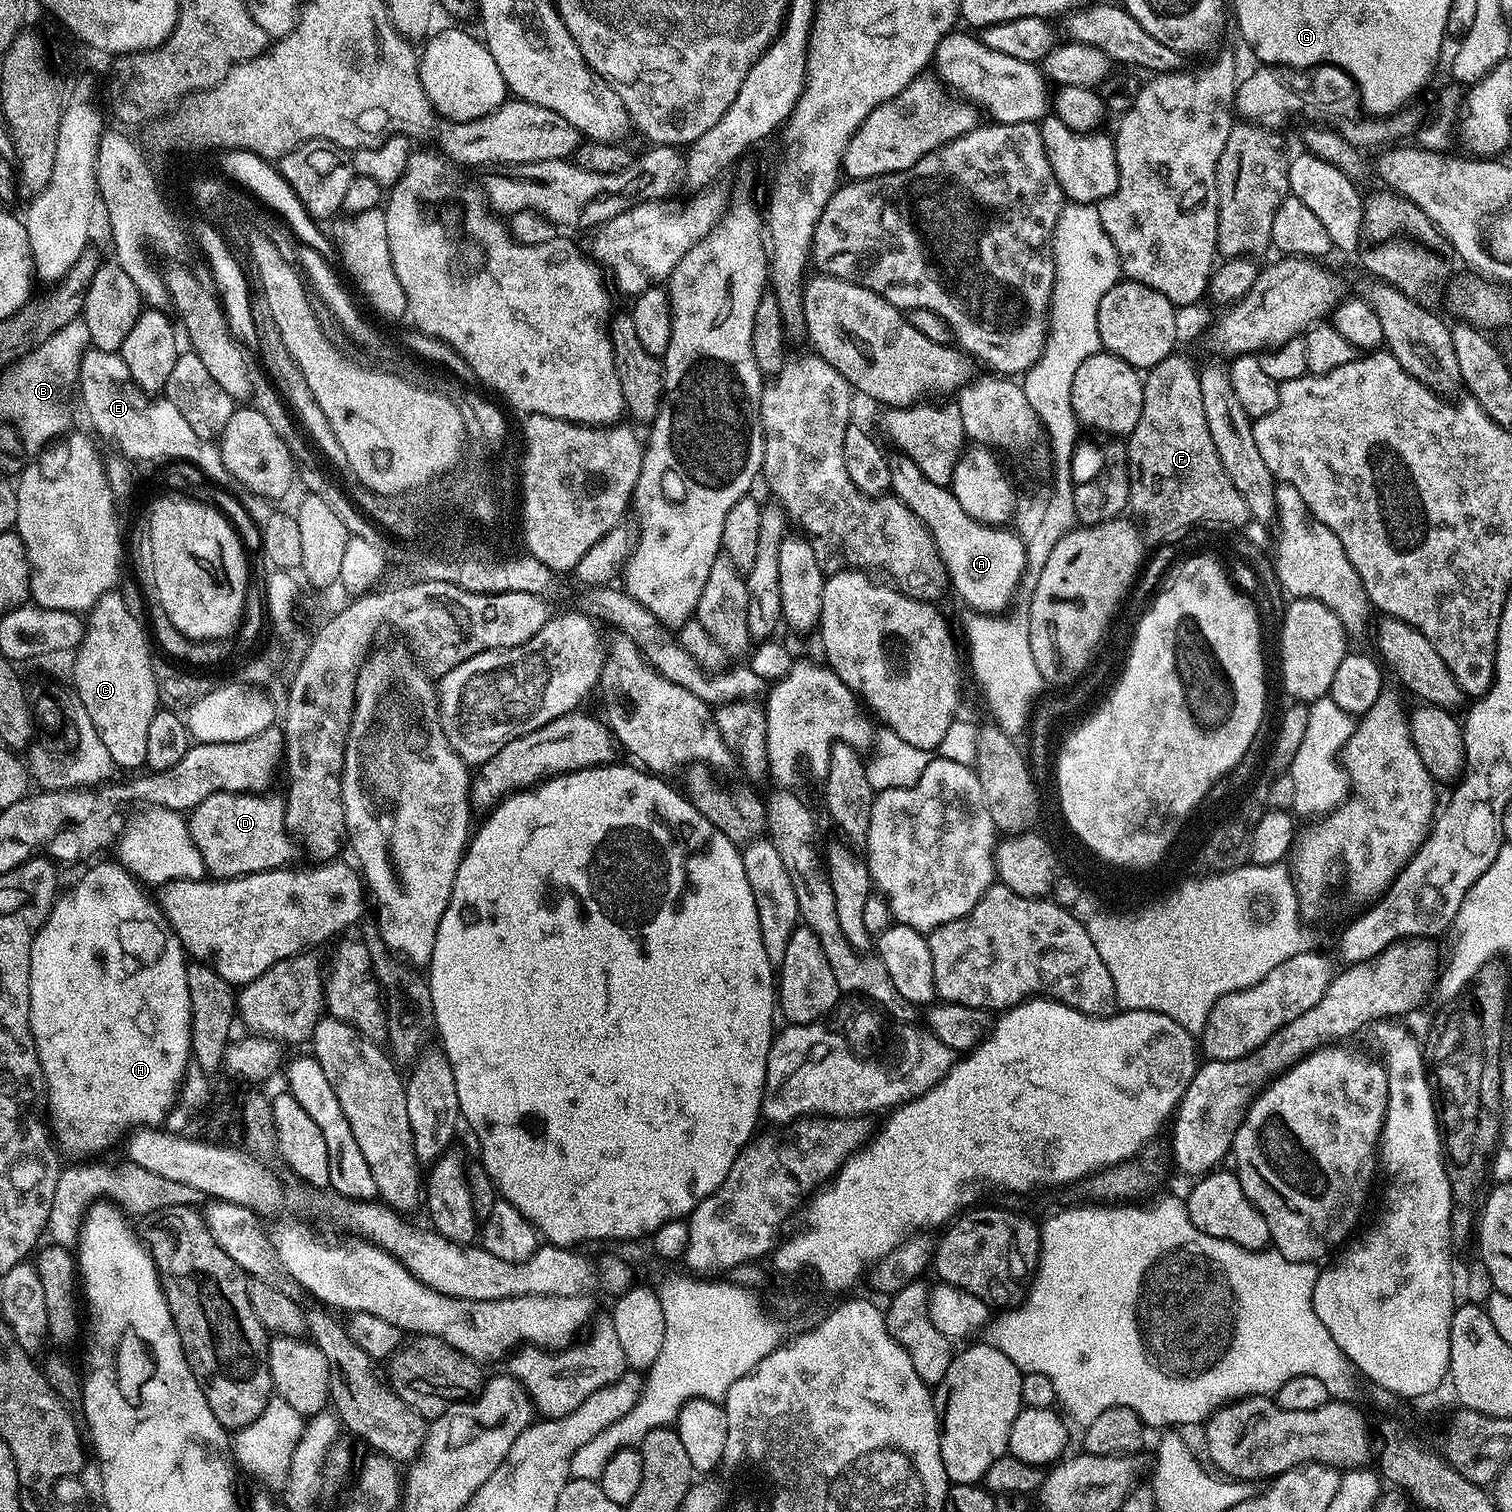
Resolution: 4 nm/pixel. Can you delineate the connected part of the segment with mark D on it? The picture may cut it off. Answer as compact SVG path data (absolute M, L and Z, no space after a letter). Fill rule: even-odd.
M219 792L218 794L210 794L210 798L202 801L197 808L191 809L190 815L187 817L188 832L194 838L194 842L198 846L198 850L204 859L204 866L207 875L212 878L219 878L221 880L233 880L235 876L249 876L255 872L269 872L275 868L283 868L293 863L292 855L295 854L296 848L292 845L294 841L293 833L284 822L285 816L285 797L279 796L266 796L270 794L253 794L251 792Z

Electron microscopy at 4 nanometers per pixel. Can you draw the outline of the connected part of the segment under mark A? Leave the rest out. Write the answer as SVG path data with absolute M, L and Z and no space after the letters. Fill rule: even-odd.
M896 458L891 461L891 466L891 495L901 500L931 534L948 573L951 591L956 591L973 612L1003 613L1003 608L1015 598L1016 587L1024 580L1027 552L1020 536L1012 530L1007 532L1007 527L965 516L951 487L943 488L930 482L930 478L910 461ZM963 528L964 532L960 532Z

